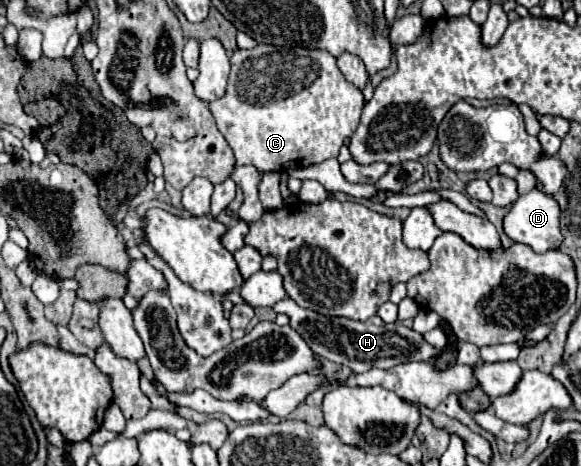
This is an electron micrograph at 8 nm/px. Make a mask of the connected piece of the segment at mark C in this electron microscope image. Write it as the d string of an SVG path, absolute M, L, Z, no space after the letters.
M257 44L251 50L235 50L231 54L231 74L223 98L209 104L217 128L235 152L237 164L251 164L259 172L283 172L287 166L311 166L327 158L337 158L343 140L351 136L359 124L363 94L355 86L347 86L337 60L325 50L283 48Z

